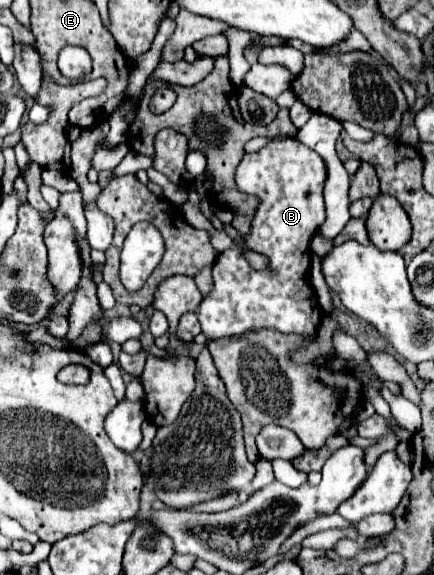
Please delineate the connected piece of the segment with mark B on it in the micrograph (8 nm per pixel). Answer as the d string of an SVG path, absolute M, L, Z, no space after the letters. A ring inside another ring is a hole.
M296 138L270 140L258 152L242 158L236 168L238 190L254 194L262 202L254 212L250 234L234 240L234 246L216 258L214 288L198 306L198 320L208 338L232 338L262 328L300 334L308 340L314 338L324 314L316 304L308 276L310 238L326 218L322 198L324 180L326 166L322 158ZM246 250L266 256L268 268L256 272L244 256Z

